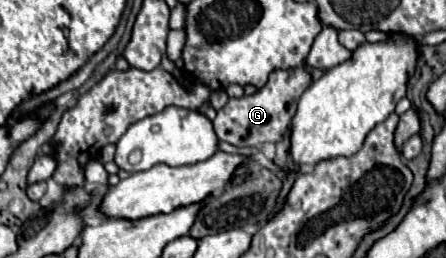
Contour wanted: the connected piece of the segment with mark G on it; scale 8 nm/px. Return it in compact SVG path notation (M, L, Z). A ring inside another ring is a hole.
M303 66L271 72L267 84L259 88L255 94L229 98L229 102L221 110L217 110L217 116L213 120L215 132L219 134L221 140L233 146L259 146L263 142L279 142L283 134L289 130L291 118L295 114L295 106L309 84L311 84L311 78Z

